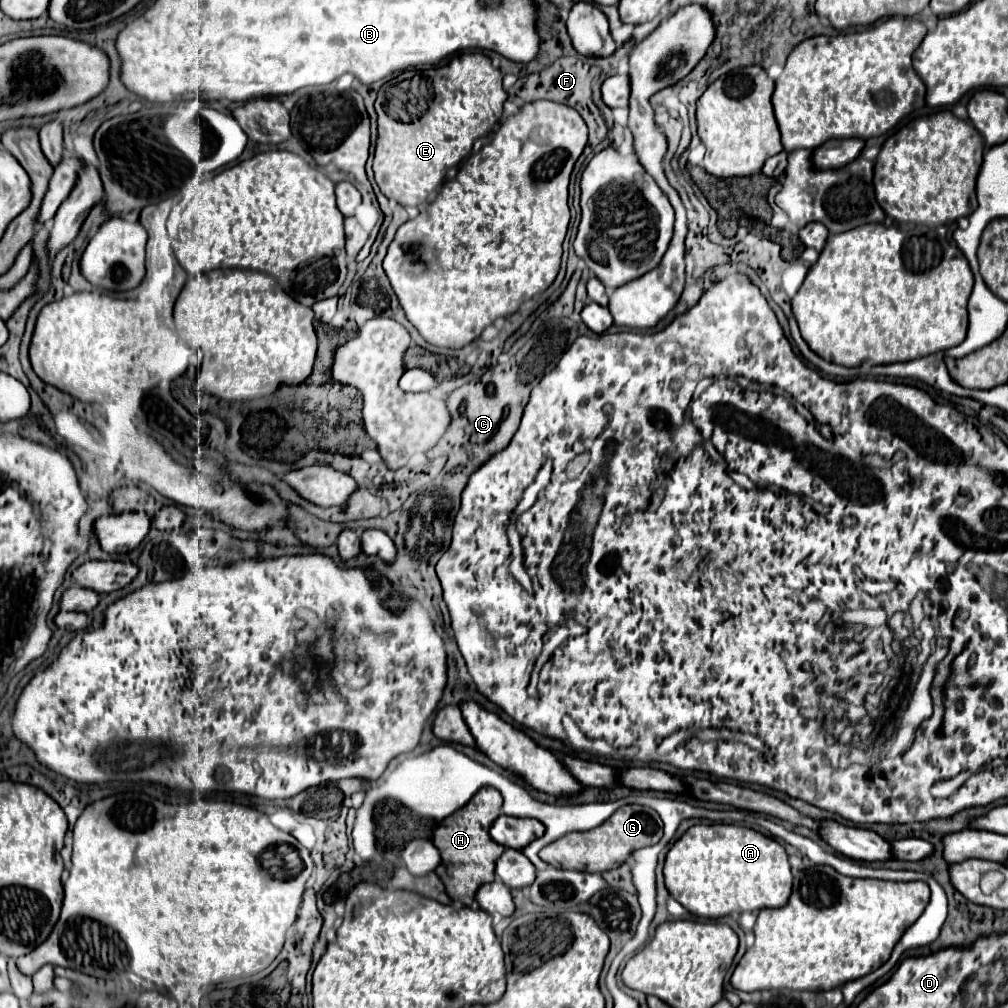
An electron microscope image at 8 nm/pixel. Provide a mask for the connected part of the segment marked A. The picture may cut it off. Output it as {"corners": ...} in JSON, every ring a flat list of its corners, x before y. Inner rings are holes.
{"corners":[[692,826,666,854,666,888,690,914,722,918,732,912,782,908,792,892,792,872,786,850,774,840,746,826]]}

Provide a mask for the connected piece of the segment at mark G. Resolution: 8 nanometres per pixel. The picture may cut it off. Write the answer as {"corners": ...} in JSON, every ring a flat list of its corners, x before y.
{"corners":[[622,806,616,814,612,814,602,826,588,832,566,834,560,840,548,844,540,850,540,858,556,868,566,870,584,870,584,872,606,872,622,866,634,850,644,846,652,846,662,838,662,820,660,816,646,806]]}

